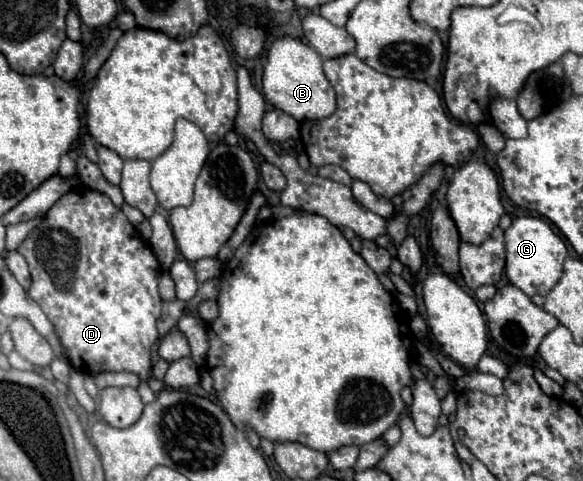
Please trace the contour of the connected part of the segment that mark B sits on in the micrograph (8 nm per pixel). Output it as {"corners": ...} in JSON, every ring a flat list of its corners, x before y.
{"corners":[[284,35,284,37,276,37,266,53,266,65,263,66,262,73,262,94,265,100,271,103,276,109,292,115,296,121,304,121,304,119,324,119,330,117,336,111,336,95,334,89,330,87,324,71,322,71,322,59,320,55,306,43]]}

